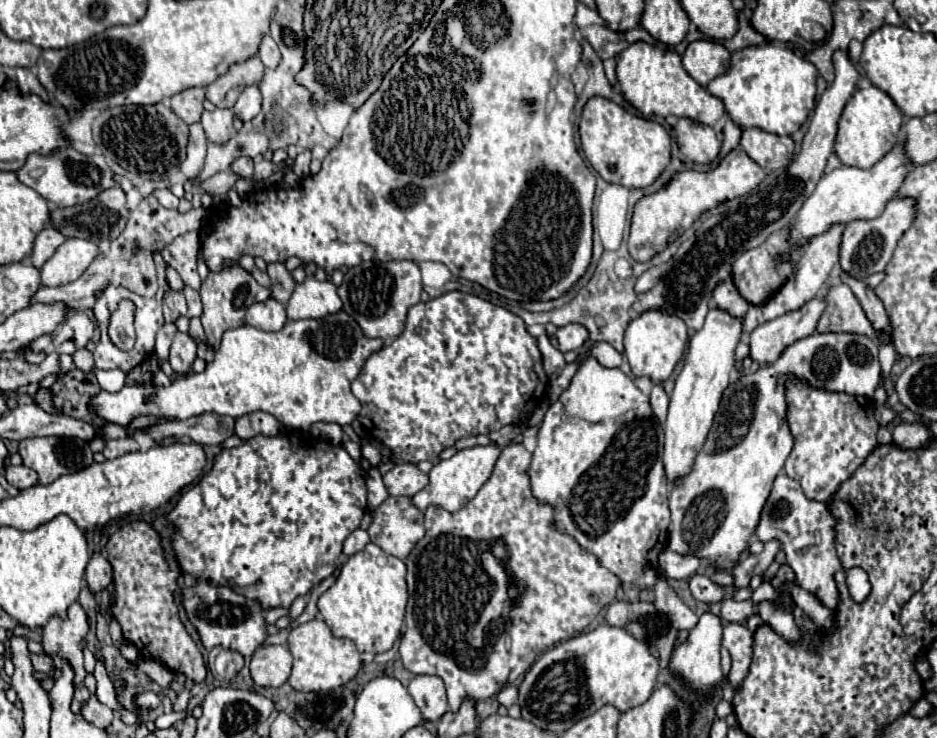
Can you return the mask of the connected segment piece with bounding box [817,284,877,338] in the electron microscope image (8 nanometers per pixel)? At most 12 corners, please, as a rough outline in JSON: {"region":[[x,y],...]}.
{"region":[[847,284],[831,286],[817,332],[877,338]]}

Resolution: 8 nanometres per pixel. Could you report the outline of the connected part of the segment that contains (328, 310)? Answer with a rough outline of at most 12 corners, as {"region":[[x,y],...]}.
{"region":[[307,276],[287,302],[289,320],[337,314],[335,284]]}

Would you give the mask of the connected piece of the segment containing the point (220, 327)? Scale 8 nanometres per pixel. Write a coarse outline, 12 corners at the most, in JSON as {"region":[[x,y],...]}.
{"region":[[239,264],[209,272],[201,286],[201,322],[217,348],[245,310],[271,288]]}

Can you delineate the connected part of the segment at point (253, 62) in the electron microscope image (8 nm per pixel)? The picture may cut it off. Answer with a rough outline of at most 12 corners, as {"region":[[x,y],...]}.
{"region":[[259,56],[231,64],[207,86],[207,100],[231,108],[241,86],[261,82]]}

